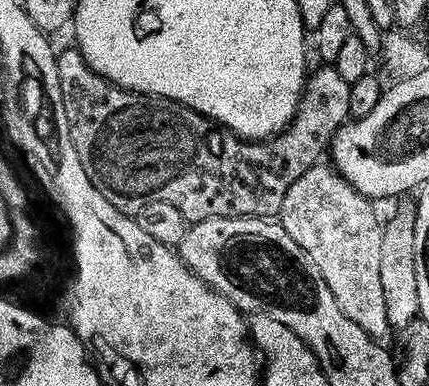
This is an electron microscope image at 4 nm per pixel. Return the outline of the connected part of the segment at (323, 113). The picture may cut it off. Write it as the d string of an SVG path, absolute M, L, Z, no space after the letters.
M73 50L74 52L61 53L58 56L58 73L62 79L62 98L60 101L61 107L66 107L66 118L70 122L68 132L73 136L75 148L79 152L82 163L86 165L91 179L94 180L95 185L101 188L106 193L107 197L113 198L113 202L121 212L126 213L127 216L137 217L138 212L141 211L146 204L156 202L166 202L171 206L176 206L180 210L180 214L191 225L196 225L202 220L212 219L218 217L220 219L233 218L274 218L281 213L282 207L285 204L285 199L288 198L288 192L308 170L313 167L321 165L324 158L322 155L330 148L330 143L334 140L334 135L341 130L346 124L346 119L351 119L350 107L352 106L352 96L355 89L345 81L338 73L337 67L322 66L318 73L309 77L306 90L302 95L302 105L298 108L298 114L294 118L293 124L282 133L281 136L275 136L269 142L234 142L238 144L230 144L227 148L221 148L214 140L206 140L206 132L202 129L204 125L204 117L198 112L193 112L190 108L183 108L181 106L167 107L162 102L151 102L149 99L143 98L137 94L131 94L122 91L120 88L114 87L109 80L104 76L97 76L91 70L90 65L87 64L86 59L82 57L81 51Z

